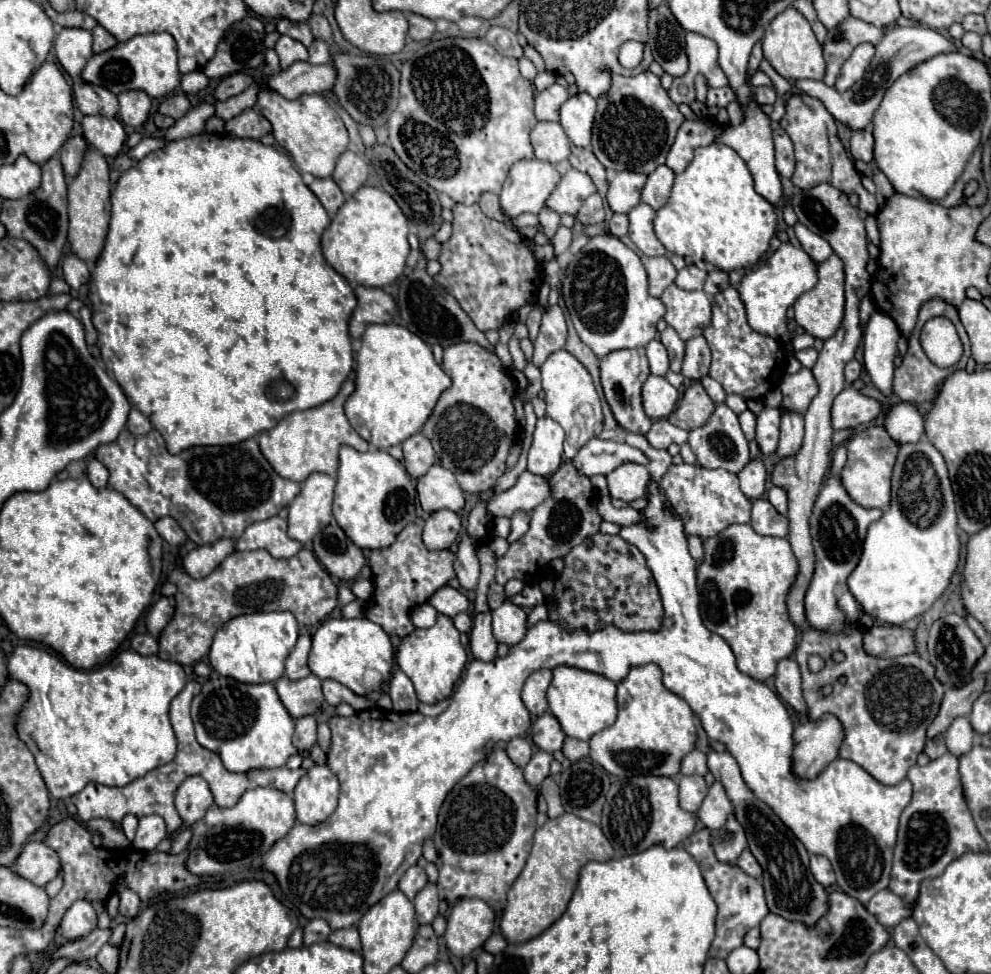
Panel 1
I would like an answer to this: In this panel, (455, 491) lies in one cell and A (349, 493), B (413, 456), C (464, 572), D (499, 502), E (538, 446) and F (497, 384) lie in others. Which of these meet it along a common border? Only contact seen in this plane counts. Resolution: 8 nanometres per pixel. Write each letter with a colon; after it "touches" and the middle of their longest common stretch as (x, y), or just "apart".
A: touches (415, 488)
B: touches (425, 472)
C: apart
D: apart
E: apart
F: touches (452, 474)

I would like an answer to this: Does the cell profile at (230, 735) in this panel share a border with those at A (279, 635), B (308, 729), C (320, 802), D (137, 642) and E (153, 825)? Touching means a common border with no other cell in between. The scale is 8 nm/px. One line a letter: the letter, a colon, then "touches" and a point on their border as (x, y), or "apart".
A: touches (242, 681)
B: touches (292, 737)
C: apart
D: apart
E: apart

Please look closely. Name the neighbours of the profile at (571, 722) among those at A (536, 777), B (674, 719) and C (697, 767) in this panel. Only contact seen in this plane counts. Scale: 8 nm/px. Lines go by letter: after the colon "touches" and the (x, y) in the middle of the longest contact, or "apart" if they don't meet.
A: apart
B: touches (615, 718)
C: apart

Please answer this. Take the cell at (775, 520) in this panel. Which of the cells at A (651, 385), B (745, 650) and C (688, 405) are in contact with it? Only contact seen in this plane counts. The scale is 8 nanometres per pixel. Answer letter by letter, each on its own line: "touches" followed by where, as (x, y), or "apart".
A: apart
B: touches (763, 534)
C: apart

